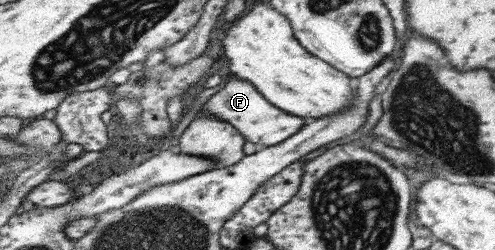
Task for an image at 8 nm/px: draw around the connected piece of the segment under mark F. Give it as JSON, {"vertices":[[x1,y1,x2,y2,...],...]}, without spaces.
{"vertices":[[235,76,231,82,224,82,224,87,211,95,199,111,233,124,237,130,241,130,241,134,248,142,260,144,266,148,281,145,285,140,298,134,301,127,307,122,305,118,293,116,293,114,277,108,257,90,252,82,241,80]]}

